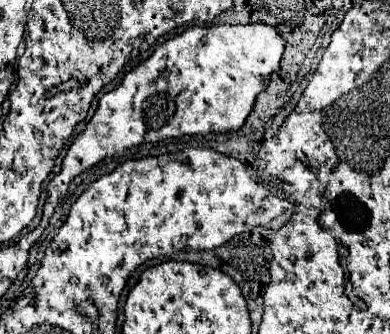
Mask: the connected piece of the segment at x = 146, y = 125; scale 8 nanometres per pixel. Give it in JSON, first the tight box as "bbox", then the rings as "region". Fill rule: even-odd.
{"bbox":[52,22,284,194],"region":[[[264,22],[192,26],[166,40],[146,62],[132,68],[112,92],[100,98],[84,132],[68,148],[62,170],[54,176],[52,184],[66,194],[74,176],[106,156],[144,142],[242,128],[256,96],[266,90],[270,74],[280,68],[282,52],[284,38],[274,26]]]}

